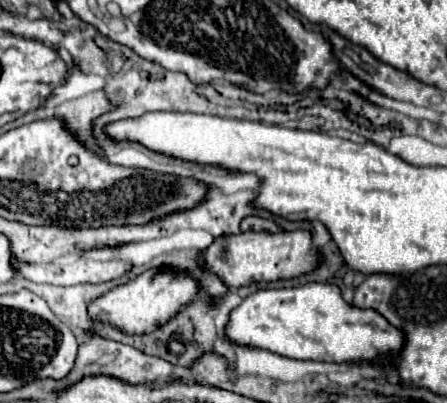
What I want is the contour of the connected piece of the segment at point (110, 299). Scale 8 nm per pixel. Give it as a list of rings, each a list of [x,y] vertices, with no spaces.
[[[148,270],[138,278],[130,280],[128,284],[116,286],[106,296],[94,300],[94,304],[90,304],[90,316],[94,316],[94,320],[98,322],[112,324],[128,334],[146,334],[166,324],[180,310],[180,306],[192,302],[196,294],[198,294],[198,284],[188,274],[182,276],[174,272],[152,272],[150,276]]]

